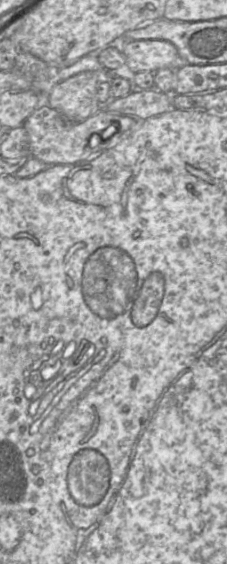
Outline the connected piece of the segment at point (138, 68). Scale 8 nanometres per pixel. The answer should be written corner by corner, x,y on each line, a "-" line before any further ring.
119,38
113,43
125,56
126,66
134,73
156,72
161,69
178,70
187,64
175,45
169,41
126,41
126,38

